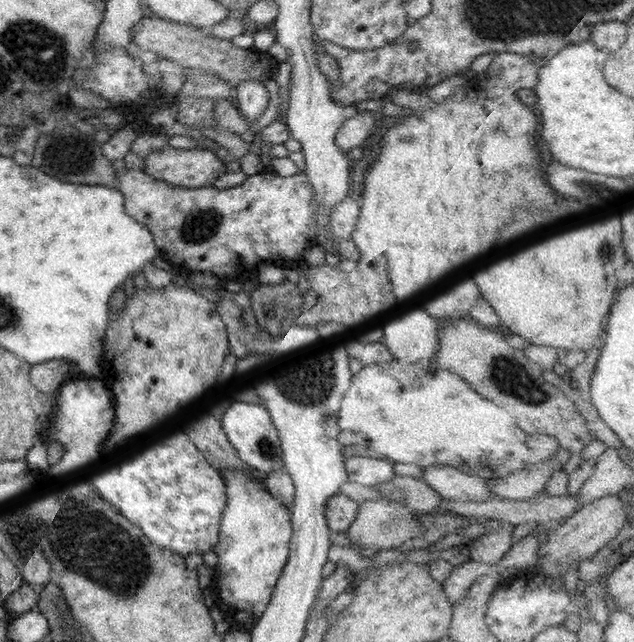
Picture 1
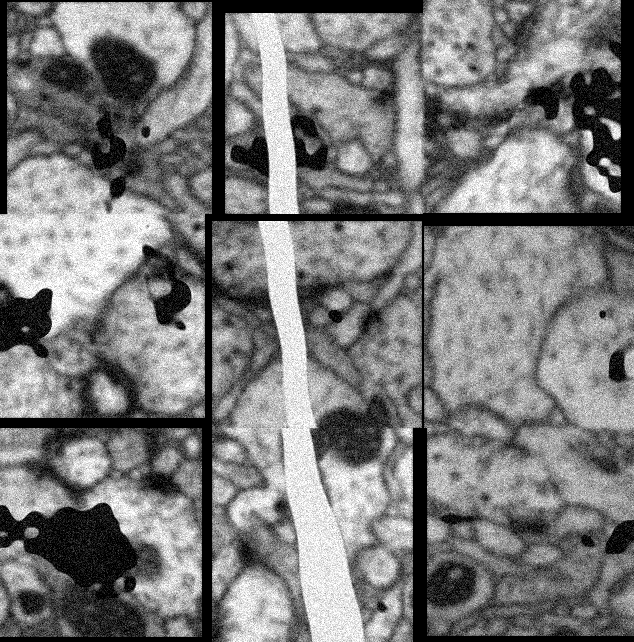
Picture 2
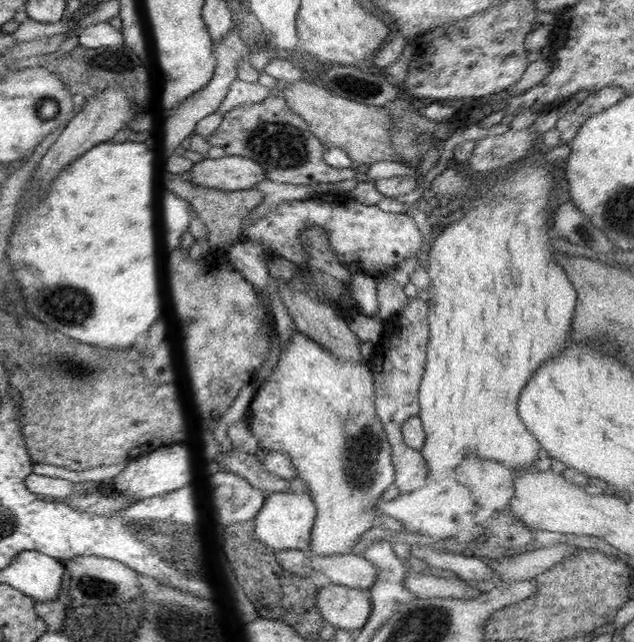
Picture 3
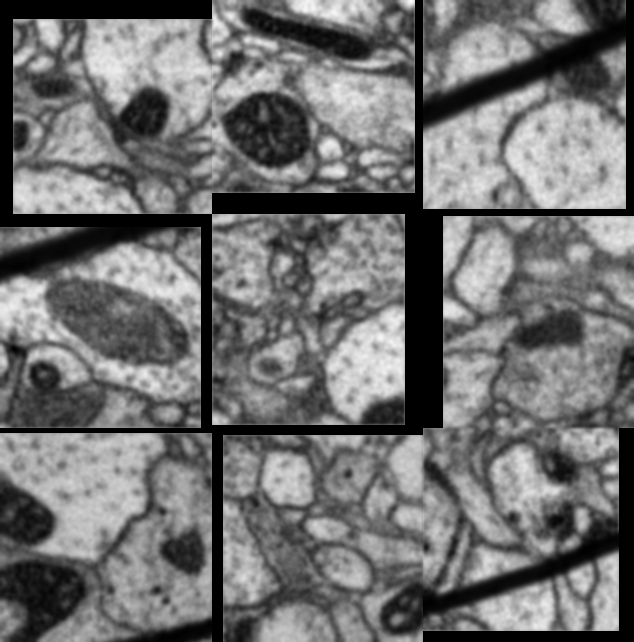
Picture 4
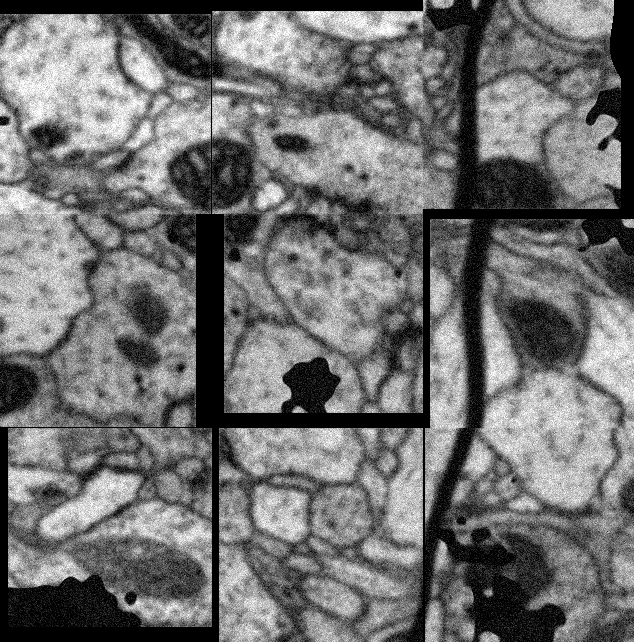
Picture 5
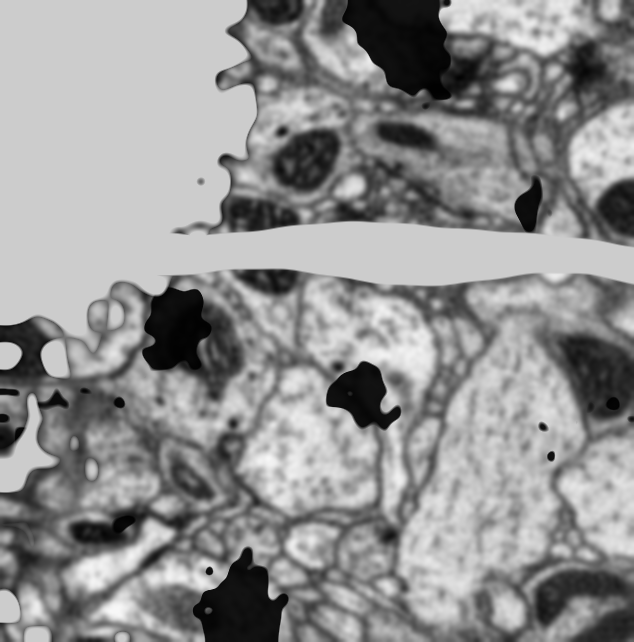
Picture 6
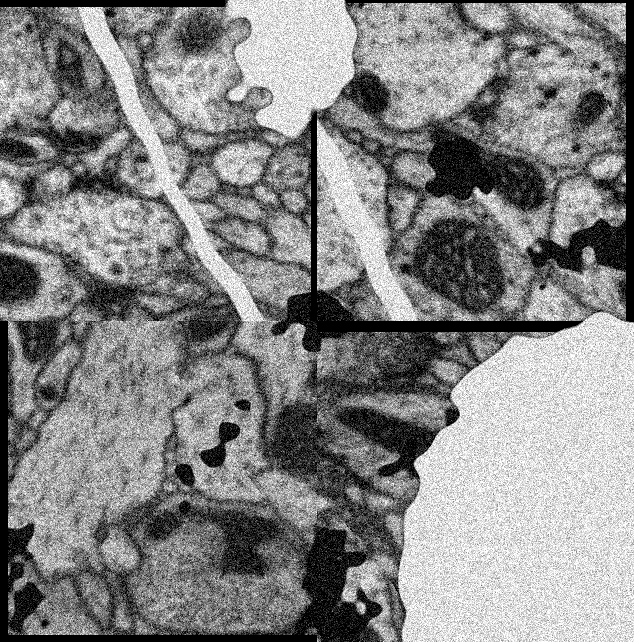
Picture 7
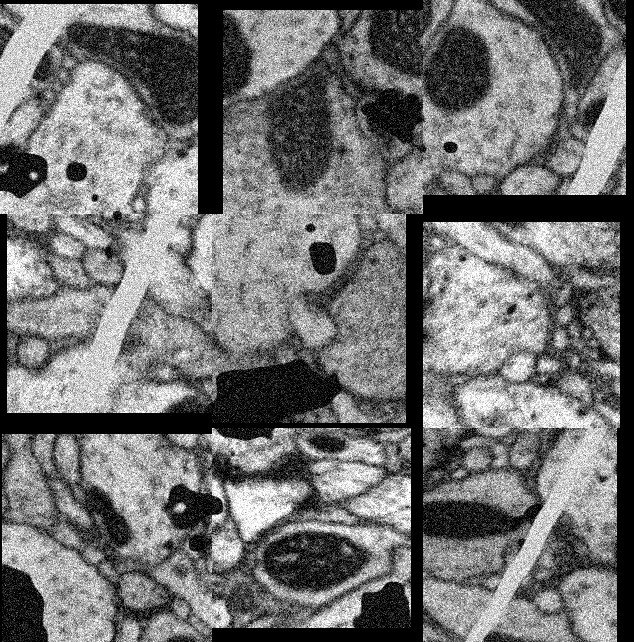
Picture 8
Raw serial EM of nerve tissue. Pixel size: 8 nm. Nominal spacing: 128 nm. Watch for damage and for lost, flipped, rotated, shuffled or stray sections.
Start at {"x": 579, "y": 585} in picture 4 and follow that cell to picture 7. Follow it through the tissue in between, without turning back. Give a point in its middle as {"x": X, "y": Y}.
{"x": 50, "y": 386}

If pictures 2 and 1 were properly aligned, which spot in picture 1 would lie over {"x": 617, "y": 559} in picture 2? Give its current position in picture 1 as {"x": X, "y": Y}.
{"x": 572, "y": 488}

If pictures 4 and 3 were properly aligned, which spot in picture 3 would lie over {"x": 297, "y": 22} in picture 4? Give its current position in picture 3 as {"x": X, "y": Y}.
{"x": 305, "y": 58}

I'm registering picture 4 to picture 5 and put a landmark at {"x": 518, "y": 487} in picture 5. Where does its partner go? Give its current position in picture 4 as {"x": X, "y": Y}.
{"x": 570, "y": 245}

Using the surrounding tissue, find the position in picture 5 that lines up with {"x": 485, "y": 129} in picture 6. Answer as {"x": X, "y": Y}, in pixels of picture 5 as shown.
{"x": 410, "y": 137}

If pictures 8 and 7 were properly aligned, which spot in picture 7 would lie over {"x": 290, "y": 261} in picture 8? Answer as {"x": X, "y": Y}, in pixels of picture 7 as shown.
{"x": 106, "y": 506}

